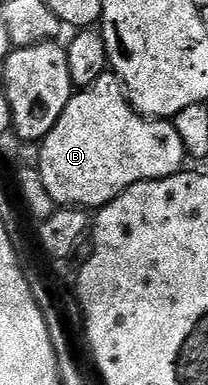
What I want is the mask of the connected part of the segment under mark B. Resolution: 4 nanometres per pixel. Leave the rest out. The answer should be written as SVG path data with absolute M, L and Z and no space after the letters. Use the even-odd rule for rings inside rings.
M110 70L101 78L97 78L97 82L72 95L61 118L57 118L57 126L49 130L39 148L40 160L37 167L41 182L45 182L45 190L49 190L49 198L53 198L56 205L84 210L104 208L129 186L142 180L164 180L176 176L184 171L186 164L183 163L188 163L189 160L181 142L181 134L177 134L174 123L163 118L140 116L131 105L119 77Z

